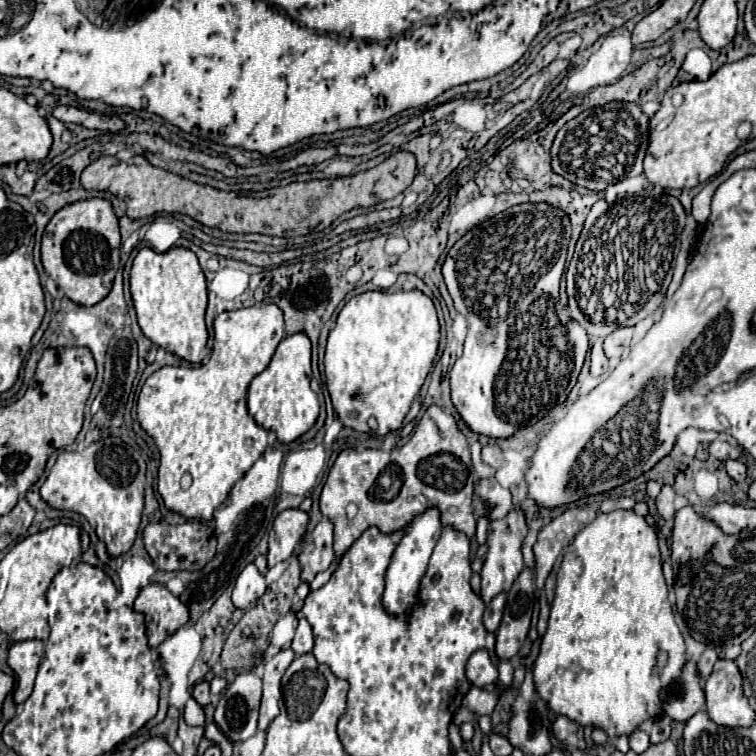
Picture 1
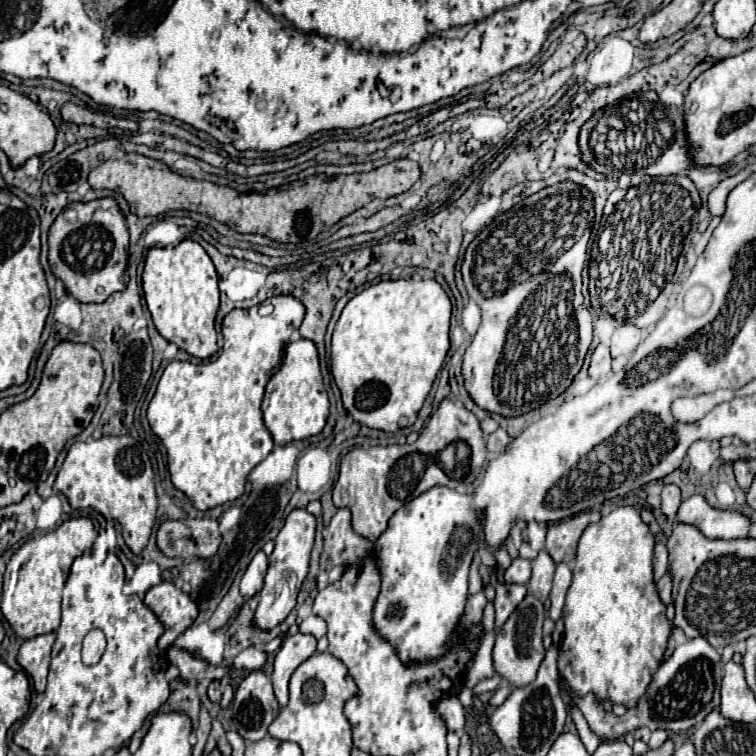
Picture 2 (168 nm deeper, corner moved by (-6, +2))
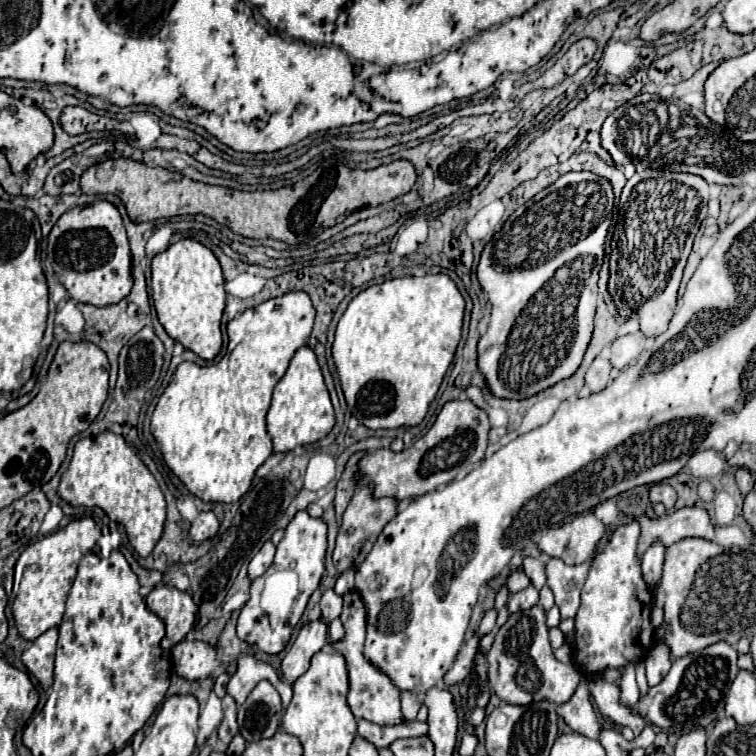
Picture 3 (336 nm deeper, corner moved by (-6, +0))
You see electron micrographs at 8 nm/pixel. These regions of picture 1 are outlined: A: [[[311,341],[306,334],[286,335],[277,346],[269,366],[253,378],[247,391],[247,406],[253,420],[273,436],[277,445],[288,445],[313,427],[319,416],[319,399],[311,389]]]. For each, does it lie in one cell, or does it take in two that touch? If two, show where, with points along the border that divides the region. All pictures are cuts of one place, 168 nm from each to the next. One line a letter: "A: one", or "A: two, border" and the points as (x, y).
A: one

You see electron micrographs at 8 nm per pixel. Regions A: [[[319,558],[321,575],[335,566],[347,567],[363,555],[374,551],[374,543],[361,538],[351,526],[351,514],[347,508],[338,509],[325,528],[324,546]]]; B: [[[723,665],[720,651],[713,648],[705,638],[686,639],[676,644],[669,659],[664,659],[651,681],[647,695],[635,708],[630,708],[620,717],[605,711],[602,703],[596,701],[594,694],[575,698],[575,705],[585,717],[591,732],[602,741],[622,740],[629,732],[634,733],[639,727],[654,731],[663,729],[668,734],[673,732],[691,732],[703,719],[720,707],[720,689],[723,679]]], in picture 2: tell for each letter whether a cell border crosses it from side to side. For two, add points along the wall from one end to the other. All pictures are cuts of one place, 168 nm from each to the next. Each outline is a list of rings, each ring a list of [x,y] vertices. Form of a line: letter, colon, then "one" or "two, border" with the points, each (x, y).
A: one
B: one

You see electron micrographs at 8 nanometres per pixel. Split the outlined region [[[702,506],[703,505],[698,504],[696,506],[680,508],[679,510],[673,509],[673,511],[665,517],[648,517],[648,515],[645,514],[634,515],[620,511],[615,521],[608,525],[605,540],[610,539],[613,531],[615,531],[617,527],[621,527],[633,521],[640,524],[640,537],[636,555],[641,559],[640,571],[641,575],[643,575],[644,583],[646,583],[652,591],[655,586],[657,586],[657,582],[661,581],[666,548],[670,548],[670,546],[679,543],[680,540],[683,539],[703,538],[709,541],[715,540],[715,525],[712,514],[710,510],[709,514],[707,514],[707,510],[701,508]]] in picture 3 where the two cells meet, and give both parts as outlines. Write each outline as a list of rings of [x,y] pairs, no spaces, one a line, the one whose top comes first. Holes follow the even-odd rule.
[[[698,504],[696,506],[680,508],[679,510],[673,509],[669,515],[665,517],[648,517],[648,515],[634,515],[630,513],[626,513],[620,511],[617,518],[612,524],[608,525],[605,540],[610,539],[613,531],[617,527],[621,527],[623,525],[629,524],[633,521],[636,521],[640,524],[640,537],[638,540],[636,555],[639,559],[642,559],[645,551],[648,550],[652,546],[653,543],[661,543],[663,547],[670,548],[675,543],[679,543],[680,540],[690,539],[690,538],[703,538],[705,540],[714,541],[715,533],[714,533],[714,522],[712,518],[712,514],[709,510],[709,514],[707,514],[707,510],[705,508],[701,508],[703,505]]]
[[[653,543],[642,556],[640,564],[641,575],[643,575],[644,583],[647,584],[651,591],[657,586],[657,582],[661,581],[665,550],[661,543]]]

